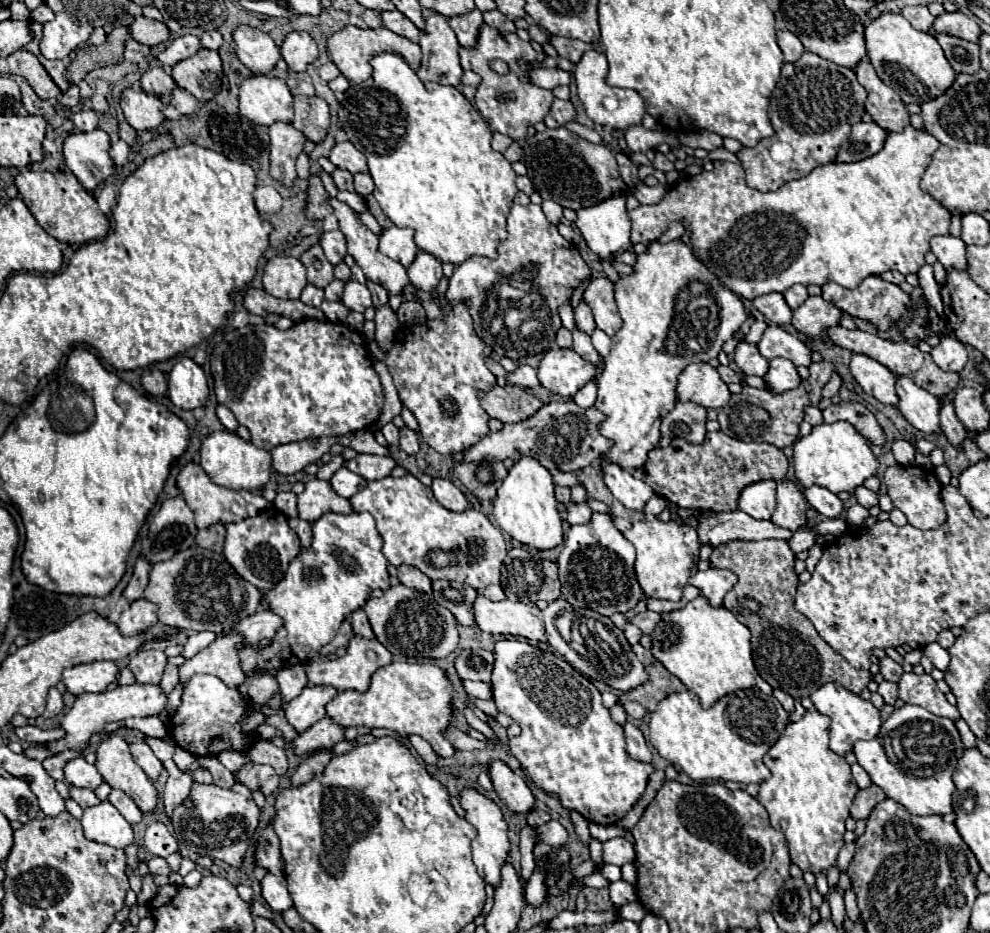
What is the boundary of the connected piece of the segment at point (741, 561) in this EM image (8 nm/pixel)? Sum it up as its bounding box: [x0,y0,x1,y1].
[710,541,870,699]

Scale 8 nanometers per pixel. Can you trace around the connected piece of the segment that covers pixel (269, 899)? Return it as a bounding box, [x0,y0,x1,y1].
[262,873,292,911]

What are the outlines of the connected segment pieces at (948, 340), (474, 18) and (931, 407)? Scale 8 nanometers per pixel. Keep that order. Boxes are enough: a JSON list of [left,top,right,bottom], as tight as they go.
[[930,335,968,373],[450,9,482,47],[896,377,940,435]]

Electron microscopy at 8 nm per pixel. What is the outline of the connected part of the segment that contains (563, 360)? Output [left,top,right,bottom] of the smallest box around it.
[538,349,598,397]

